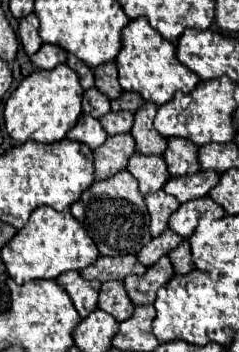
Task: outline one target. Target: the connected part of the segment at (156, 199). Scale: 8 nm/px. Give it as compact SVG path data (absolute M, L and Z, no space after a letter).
M157 191L157 193L149 193L145 197L145 203L147 203L147 209L149 209L149 215L151 215L151 235L157 237L159 233L163 233L167 229L167 223L169 223L169 217L179 209L179 201L165 193L165 191Z

